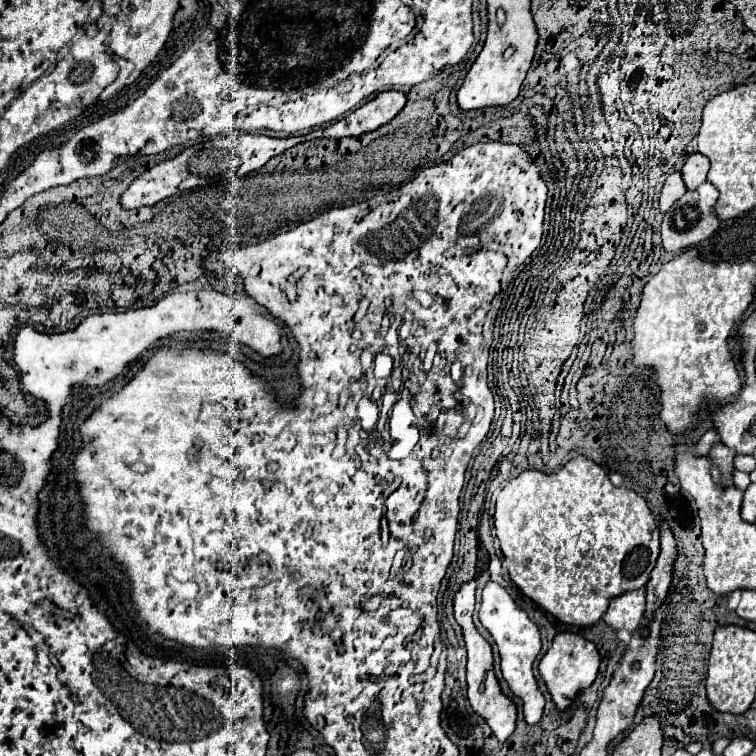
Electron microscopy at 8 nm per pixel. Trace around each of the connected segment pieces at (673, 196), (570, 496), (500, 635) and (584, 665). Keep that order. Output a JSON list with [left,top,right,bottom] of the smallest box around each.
[[660,171,686,213],[494,455,660,625],[478,581,544,725],[538,633,600,711]]

